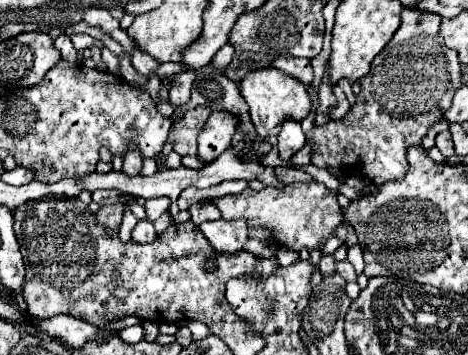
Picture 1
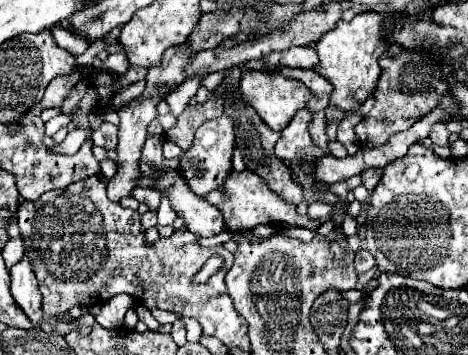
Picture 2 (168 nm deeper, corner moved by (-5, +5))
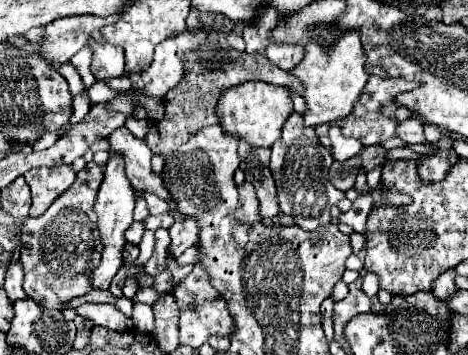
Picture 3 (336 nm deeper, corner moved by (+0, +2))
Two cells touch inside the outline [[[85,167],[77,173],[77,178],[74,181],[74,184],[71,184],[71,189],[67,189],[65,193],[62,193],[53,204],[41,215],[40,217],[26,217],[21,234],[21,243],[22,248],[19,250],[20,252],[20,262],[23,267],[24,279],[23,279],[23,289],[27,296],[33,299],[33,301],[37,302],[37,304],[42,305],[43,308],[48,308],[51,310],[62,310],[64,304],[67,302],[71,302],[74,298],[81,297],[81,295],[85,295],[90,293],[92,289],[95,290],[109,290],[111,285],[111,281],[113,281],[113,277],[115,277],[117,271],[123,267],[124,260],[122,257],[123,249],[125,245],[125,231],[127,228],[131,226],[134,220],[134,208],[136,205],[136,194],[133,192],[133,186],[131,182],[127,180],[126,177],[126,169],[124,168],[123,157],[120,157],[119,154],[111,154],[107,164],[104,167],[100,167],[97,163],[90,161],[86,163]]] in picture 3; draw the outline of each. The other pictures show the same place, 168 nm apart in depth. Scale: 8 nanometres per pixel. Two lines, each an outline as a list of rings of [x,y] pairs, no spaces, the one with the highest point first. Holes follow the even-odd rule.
[[[111,154],[103,168],[103,182],[99,186],[99,191],[94,201],[97,228],[103,244],[101,262],[97,268],[91,271],[90,275],[92,289],[95,290],[109,290],[113,277],[123,267],[124,260],[122,254],[126,242],[124,235],[127,228],[133,223],[136,205],[136,194],[133,192],[134,187],[131,185],[131,182],[127,180],[123,157],[120,157],[119,154]]]
[[[93,161],[86,164],[77,173],[77,178],[74,184],[71,184],[71,189],[67,189],[65,193],[55,199],[49,209],[40,217],[27,216],[22,227],[22,248],[19,250],[20,262],[24,272],[22,286],[27,296],[37,304],[42,305],[43,308],[62,310],[67,302],[90,293],[92,291],[91,271],[97,268],[101,262],[103,244],[97,228],[94,201],[99,191],[99,186],[103,182],[104,168]]]

